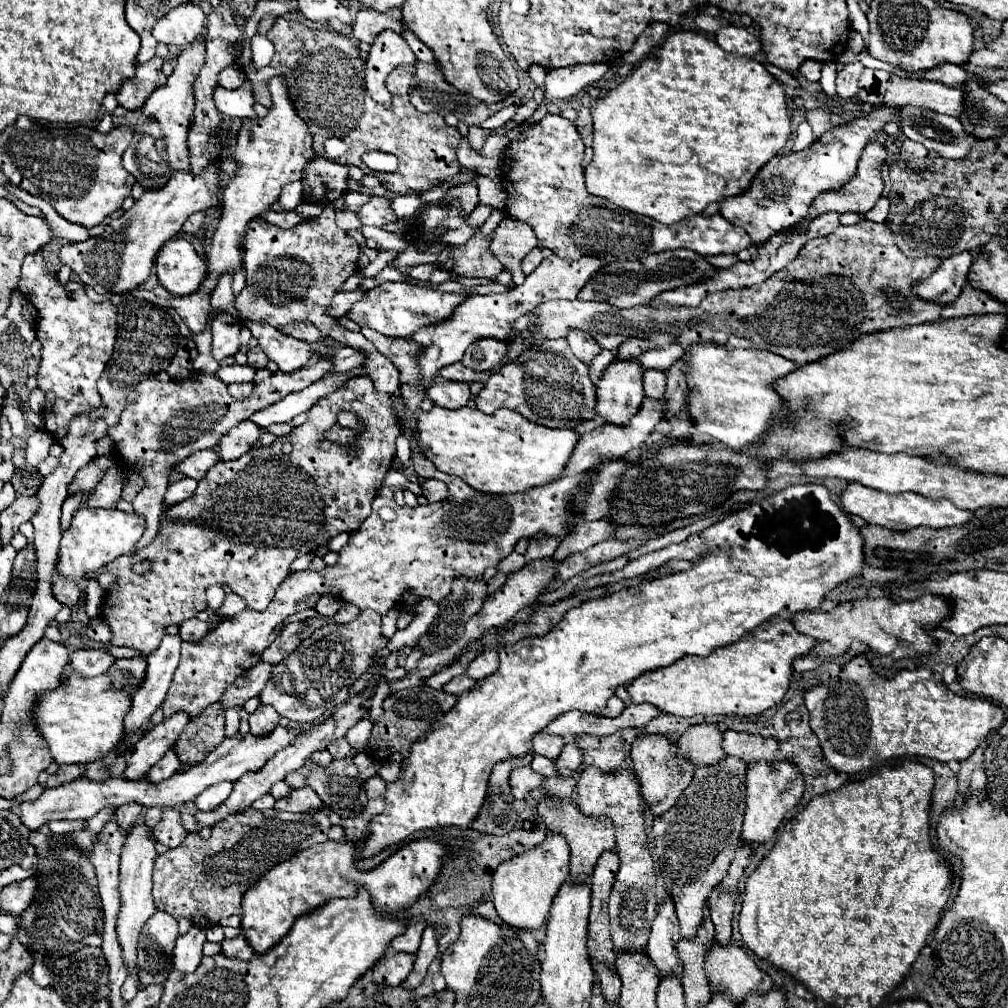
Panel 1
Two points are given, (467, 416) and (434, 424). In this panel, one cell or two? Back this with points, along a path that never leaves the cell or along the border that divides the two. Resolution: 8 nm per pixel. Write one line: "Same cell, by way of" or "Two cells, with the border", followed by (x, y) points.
Same cell, by way of (450, 421)

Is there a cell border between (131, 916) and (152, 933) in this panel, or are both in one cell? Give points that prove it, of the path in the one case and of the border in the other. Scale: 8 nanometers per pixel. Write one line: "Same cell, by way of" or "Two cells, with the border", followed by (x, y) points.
Two cells, with the border (141, 988), (137, 962), (137, 944), (143, 926), (157, 910)

